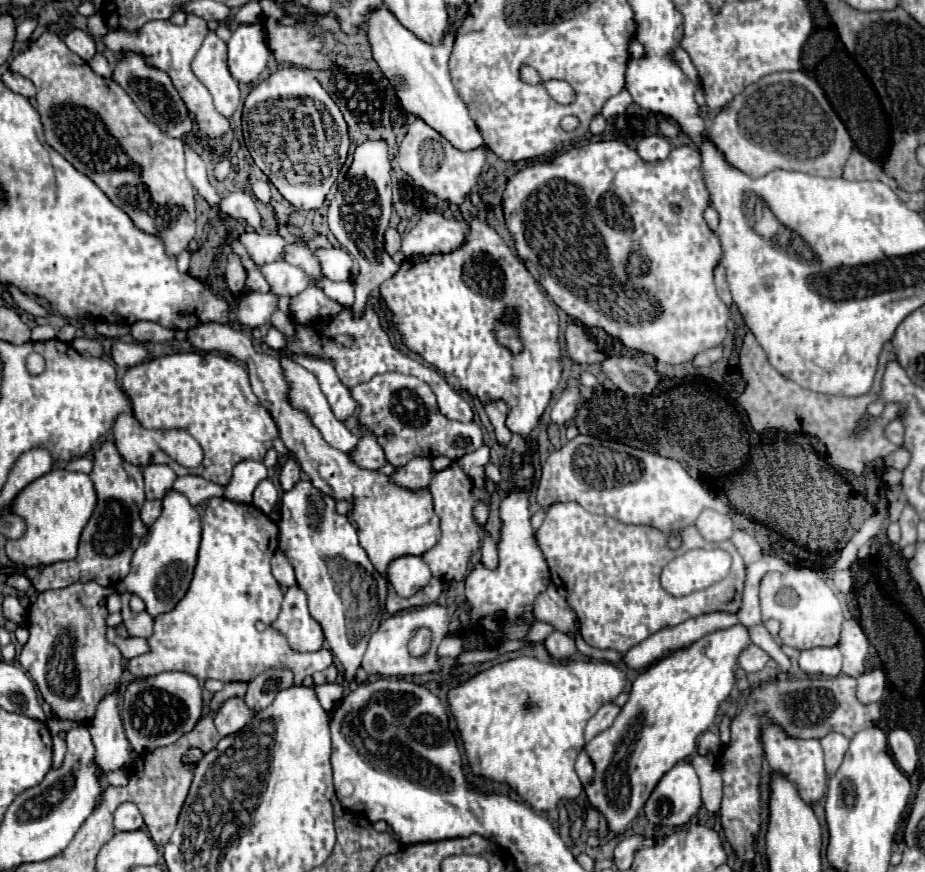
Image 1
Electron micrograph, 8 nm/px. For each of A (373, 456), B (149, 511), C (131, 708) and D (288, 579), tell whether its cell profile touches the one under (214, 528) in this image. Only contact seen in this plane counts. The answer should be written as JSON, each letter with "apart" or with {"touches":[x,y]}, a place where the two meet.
{"A":"apart","B":"apart","C":{"touches":[173,670]},"D":{"touches":[272,573]}}

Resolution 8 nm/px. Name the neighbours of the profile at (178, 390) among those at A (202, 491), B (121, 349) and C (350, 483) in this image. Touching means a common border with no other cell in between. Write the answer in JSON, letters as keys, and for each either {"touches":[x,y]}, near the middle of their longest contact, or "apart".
{"A":{"touches":[202,477]},"B":{"touches":[135,364]},"C":{"touches":[249,381]}}

